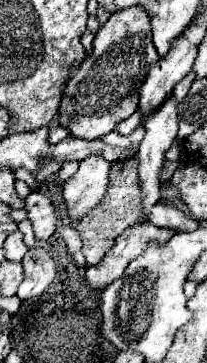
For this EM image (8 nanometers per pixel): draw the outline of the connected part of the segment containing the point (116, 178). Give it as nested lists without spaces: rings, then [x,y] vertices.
[[[129,158],[125,162],[113,162],[111,170],[109,170],[109,186],[107,186],[107,194],[103,196],[103,200],[87,214],[83,216],[83,220],[75,226],[77,232],[81,234],[83,240],[83,254],[87,264],[97,264],[101,262],[101,258],[105,256],[105,252],[113,246],[115,238],[131,224],[135,224],[141,218],[141,200],[143,194],[139,190],[139,182],[137,182],[137,160]]]

